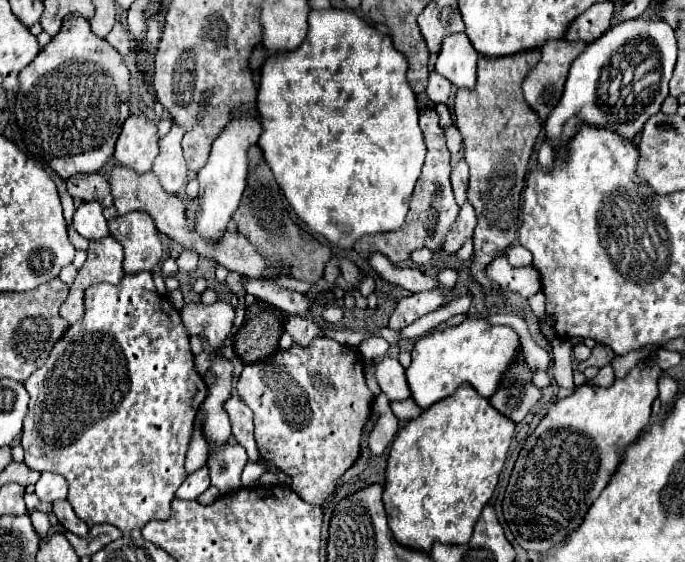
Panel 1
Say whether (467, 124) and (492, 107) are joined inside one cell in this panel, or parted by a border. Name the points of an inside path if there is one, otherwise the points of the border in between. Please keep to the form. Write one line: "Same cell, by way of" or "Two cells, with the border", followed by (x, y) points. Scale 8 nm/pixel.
Same cell, by way of (479, 116)

